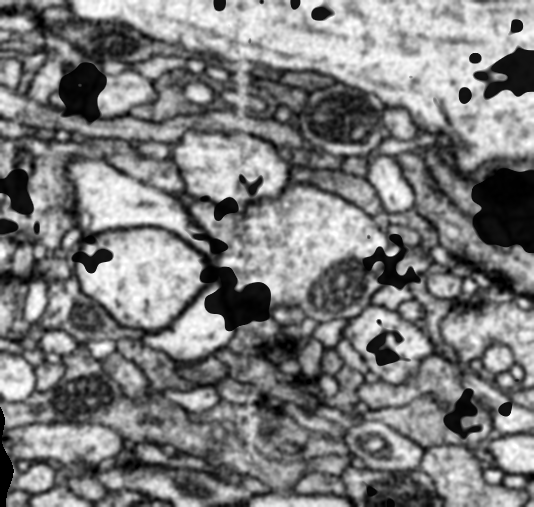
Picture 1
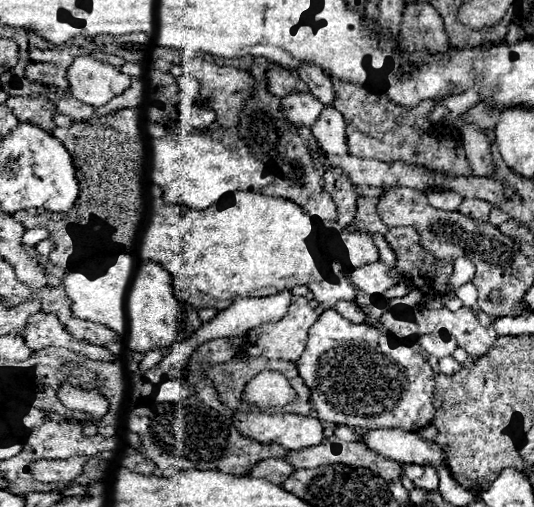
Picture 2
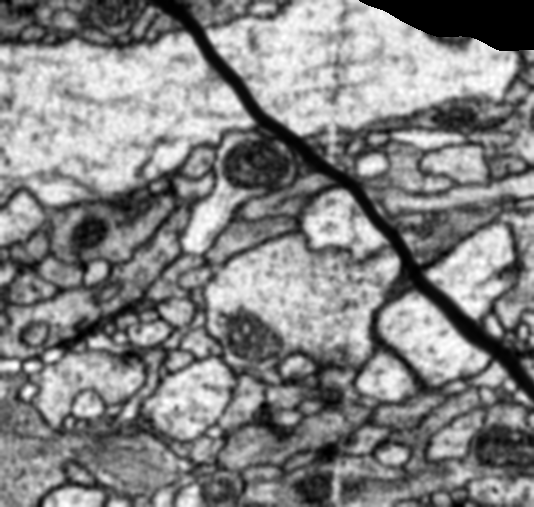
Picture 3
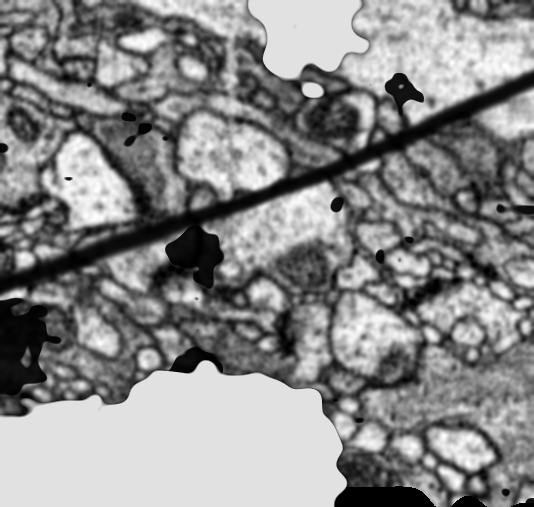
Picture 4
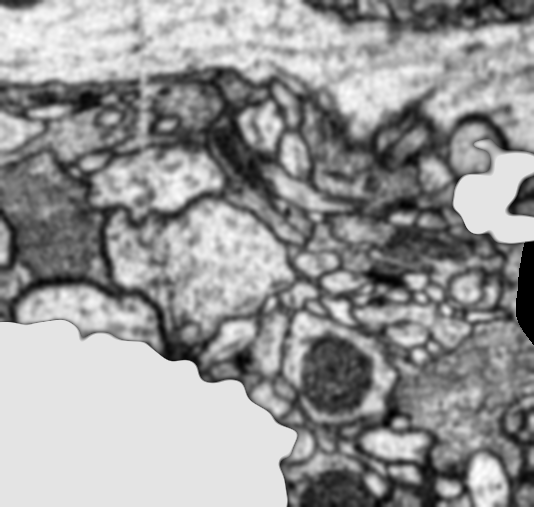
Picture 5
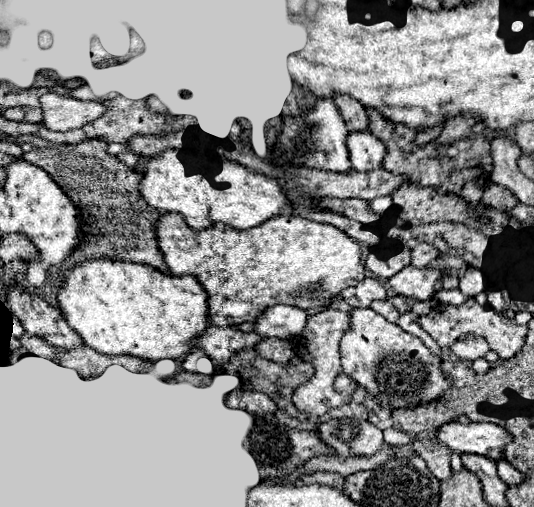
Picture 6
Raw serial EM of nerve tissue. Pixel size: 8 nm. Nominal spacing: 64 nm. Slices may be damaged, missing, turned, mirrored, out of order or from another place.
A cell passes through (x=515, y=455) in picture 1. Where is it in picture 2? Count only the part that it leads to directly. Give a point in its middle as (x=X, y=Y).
(x=404, y=447)

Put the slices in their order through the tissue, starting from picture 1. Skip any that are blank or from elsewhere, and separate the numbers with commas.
1, 3, 4, 6, 5, 2

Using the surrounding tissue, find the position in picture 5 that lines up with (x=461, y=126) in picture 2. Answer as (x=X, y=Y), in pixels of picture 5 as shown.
(x=413, y=139)

